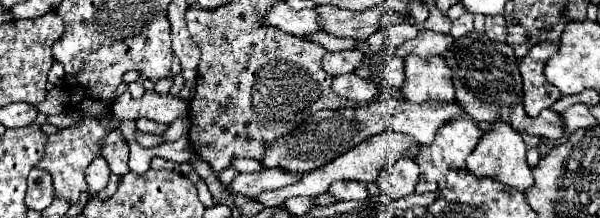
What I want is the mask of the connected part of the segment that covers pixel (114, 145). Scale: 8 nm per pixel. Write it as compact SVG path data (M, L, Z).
M114 130L106 136L100 152L106 158L106 162L114 174L124 176L128 172L128 146L124 144L122 134L118 130Z

